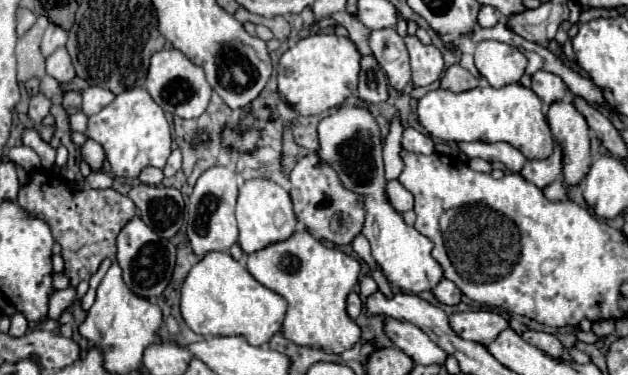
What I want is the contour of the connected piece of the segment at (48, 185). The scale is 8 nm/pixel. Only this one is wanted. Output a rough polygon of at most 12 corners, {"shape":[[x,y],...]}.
{"shape":[[34,171],[18,205],[62,247],[70,287],[88,281],[136,205]]}

